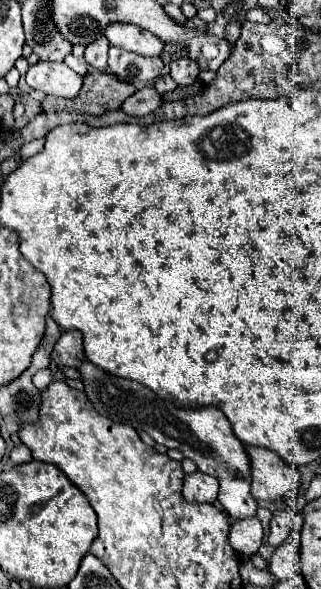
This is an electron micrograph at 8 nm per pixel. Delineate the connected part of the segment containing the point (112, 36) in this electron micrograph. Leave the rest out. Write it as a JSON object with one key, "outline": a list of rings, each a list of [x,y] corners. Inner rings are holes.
{"outline":[[[117,22],[105,30],[105,36],[111,46],[119,46],[141,56],[159,56],[163,52],[163,44],[157,36],[133,24]]]}

